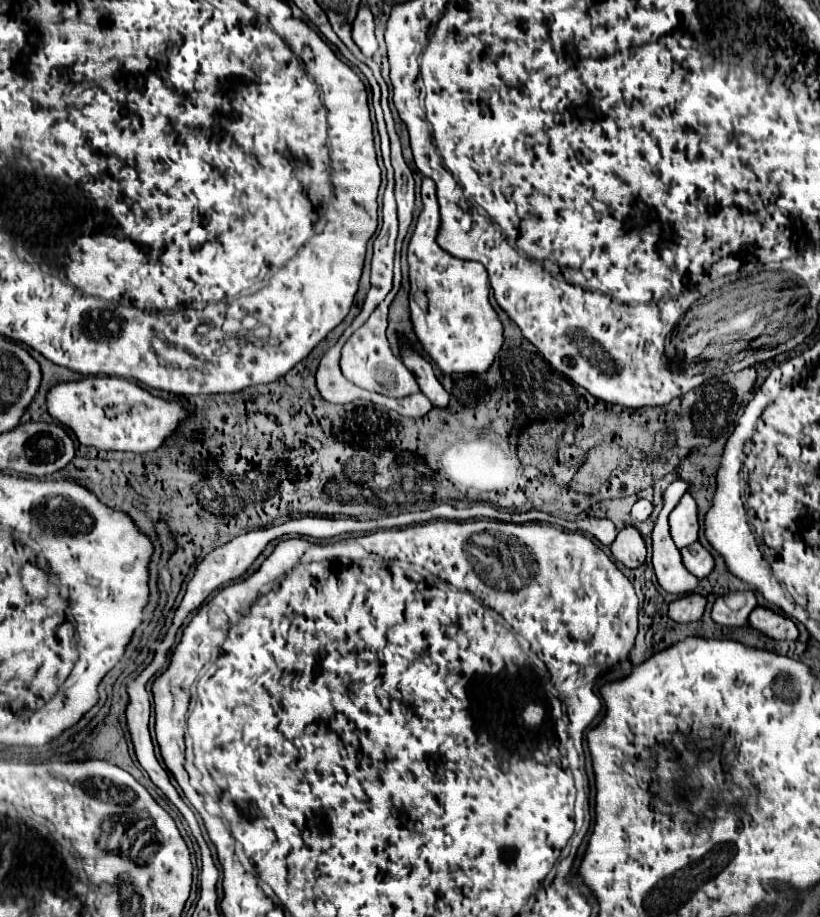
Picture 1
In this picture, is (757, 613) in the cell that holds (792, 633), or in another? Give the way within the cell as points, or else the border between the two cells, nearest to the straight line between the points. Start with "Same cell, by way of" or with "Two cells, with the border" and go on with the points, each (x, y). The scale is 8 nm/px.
Same cell, by way of (792, 627)

